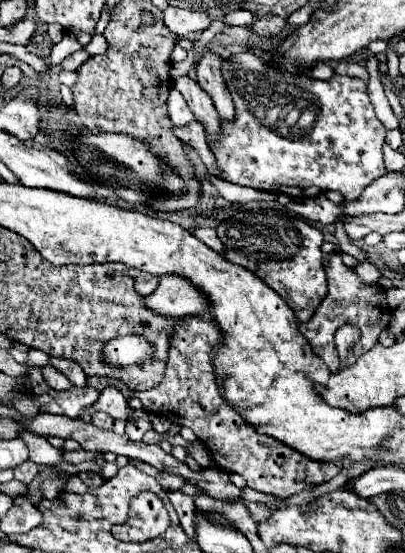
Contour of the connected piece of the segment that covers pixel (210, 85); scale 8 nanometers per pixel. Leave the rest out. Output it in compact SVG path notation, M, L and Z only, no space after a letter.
M210 51L204 53L196 63L196 81L212 97L218 115L222 119L234 119L234 103L222 75L222 63L224 59L220 55Z

